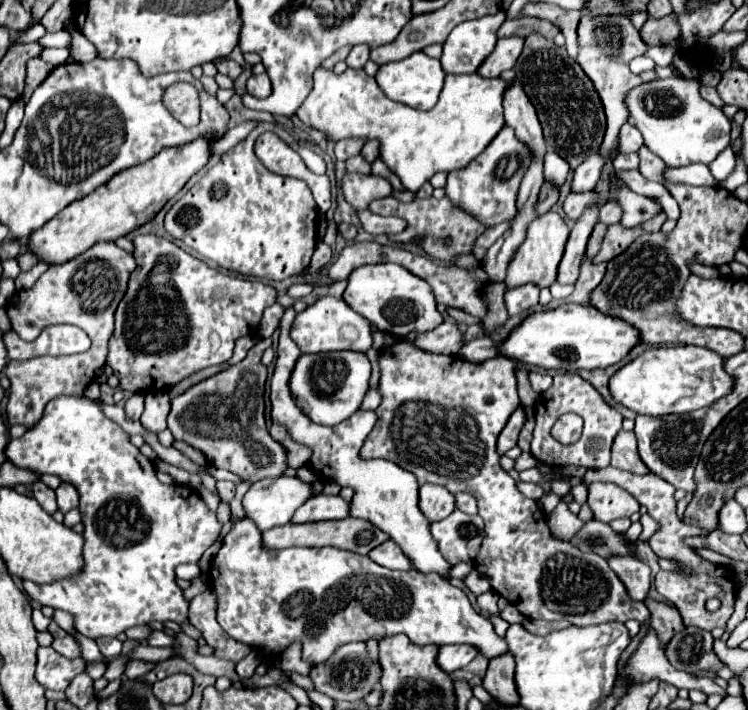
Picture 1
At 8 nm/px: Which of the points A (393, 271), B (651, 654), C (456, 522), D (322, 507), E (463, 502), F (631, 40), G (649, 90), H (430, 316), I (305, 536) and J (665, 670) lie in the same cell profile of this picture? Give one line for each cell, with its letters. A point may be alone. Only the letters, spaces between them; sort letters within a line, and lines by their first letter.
A H
B J
C
D
E
F
G
I

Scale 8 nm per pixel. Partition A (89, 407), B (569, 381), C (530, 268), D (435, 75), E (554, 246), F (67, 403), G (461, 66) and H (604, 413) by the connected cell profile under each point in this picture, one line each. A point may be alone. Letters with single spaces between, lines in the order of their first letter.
A F
B H
C E
D
G

